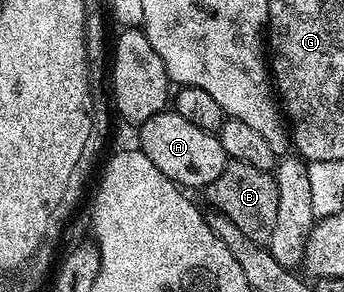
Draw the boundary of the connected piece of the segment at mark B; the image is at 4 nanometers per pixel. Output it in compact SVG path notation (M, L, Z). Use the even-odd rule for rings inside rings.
M230 160L224 166L224 174L204 189L204 196L213 211L226 215L232 226L248 234L252 242L266 244L269 241L276 226L276 206L280 206L280 190L270 172L256 170L256 166L248 166L248 162Z

